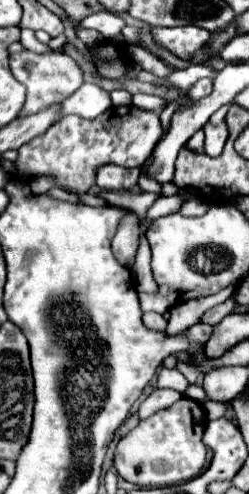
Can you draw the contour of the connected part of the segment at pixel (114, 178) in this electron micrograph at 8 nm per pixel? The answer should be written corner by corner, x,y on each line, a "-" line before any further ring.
104,164
96,170
96,184
102,190
112,190
112,192
122,192
122,190
132,190
138,182
138,168
122,168
116,164

